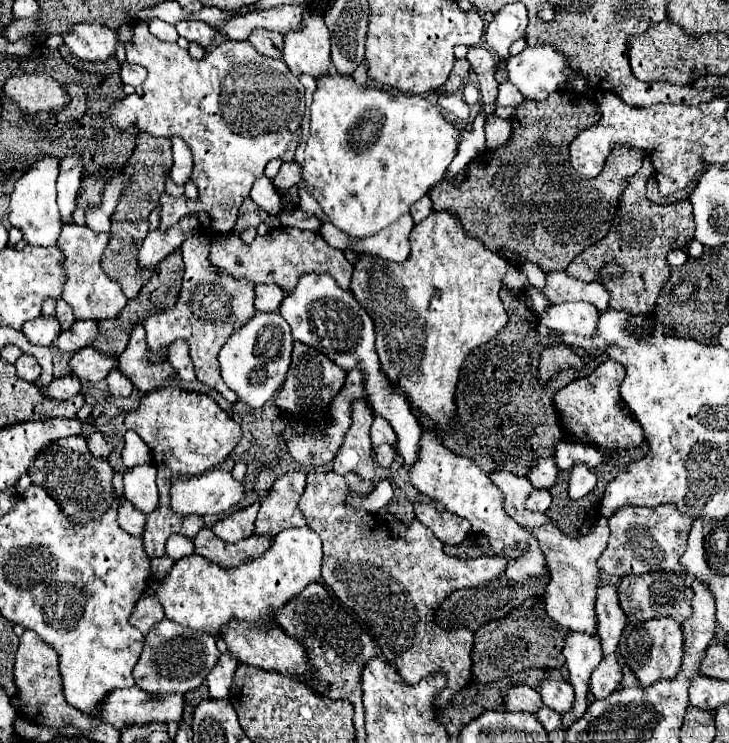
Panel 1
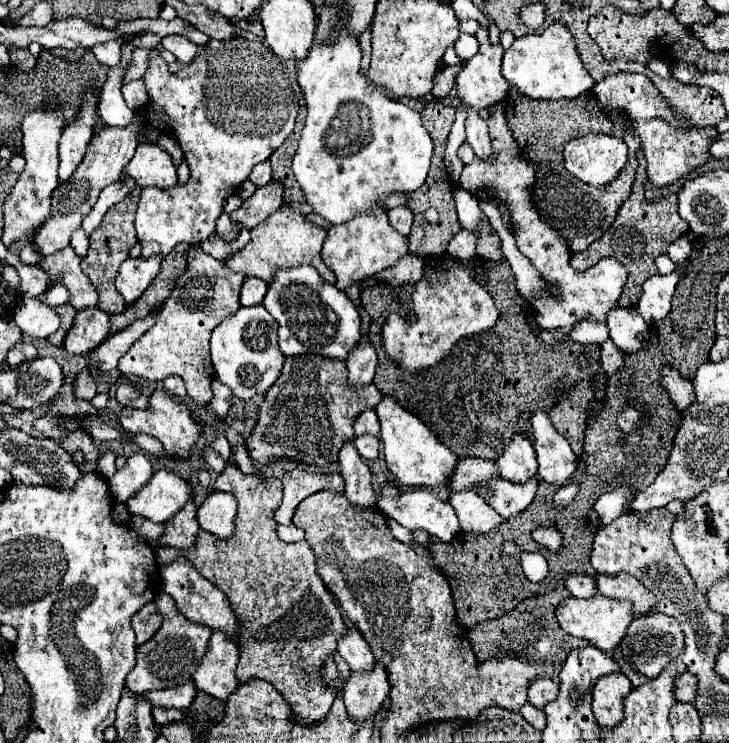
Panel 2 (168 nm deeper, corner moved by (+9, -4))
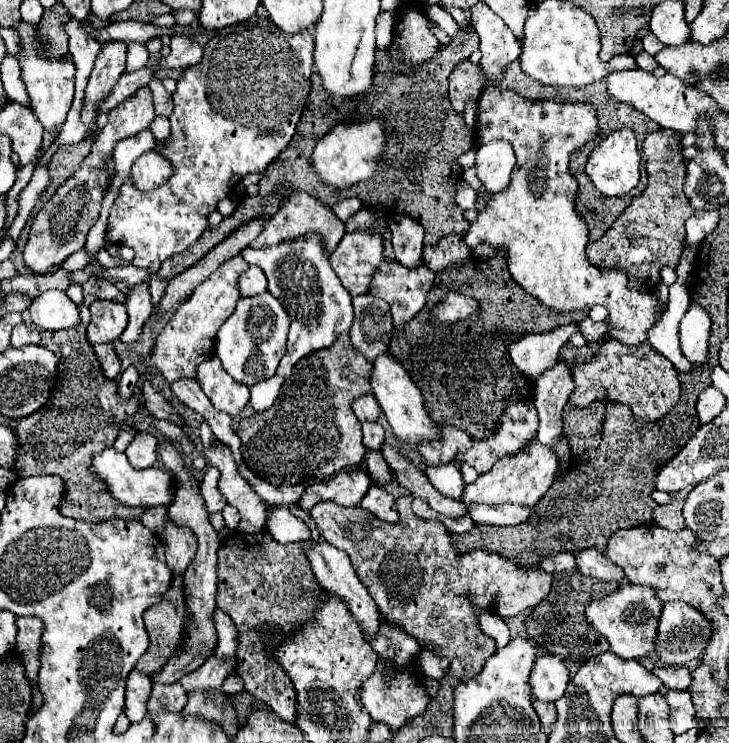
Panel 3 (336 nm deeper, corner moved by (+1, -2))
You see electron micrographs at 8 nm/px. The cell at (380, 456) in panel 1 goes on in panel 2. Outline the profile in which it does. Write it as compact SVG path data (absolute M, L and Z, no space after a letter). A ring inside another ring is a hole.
M360 435L354 439L354 445L356 445L362 459L378 459L380 441L374 435Z

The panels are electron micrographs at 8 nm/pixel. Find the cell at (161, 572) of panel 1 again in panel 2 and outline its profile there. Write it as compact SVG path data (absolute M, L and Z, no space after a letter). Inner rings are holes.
M228 463L216 477L212 491L230 493L238 499L234 535L230 539L218 539L200 531L190 551L156 547L156 563L166 565L178 555L184 555L230 599L230 607L240 621L238 683L254 677L264 679L282 693L296 723L318 723L326 719L334 703L334 691L320 681L318 669L336 651L336 643L344 635L346 623L342 611L318 575L316 555L310 545L306 541L284 543L276 537L274 511L282 499L282 483L278 479L244 475L236 465Z

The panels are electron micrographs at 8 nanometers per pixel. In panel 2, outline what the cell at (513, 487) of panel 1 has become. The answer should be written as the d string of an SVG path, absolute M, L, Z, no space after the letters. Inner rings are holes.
M458 457L456 471L450 475L450 491L474 489L482 479L488 481L490 477L498 477L494 463L478 457Z

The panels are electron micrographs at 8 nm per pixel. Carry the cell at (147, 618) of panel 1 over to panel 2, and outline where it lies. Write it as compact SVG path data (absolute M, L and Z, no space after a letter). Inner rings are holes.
M154 601L146 603L134 617L132 617L132 627L136 633L136 645L140 647L142 643L150 641L154 637L154 633L160 629L162 625L162 615L158 613Z

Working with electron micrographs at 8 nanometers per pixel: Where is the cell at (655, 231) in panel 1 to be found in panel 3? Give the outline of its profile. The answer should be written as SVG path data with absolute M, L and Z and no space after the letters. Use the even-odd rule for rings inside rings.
M660 129L650 133L644 139L642 151L646 155L646 171L648 171L648 187L642 195L638 195L626 211L614 221L608 233L602 239L588 243L586 255L588 261L598 267L620 267L628 271L630 289L652 293L654 285L660 279L660 269L664 265L676 267L682 255L682 241L686 237L684 223L694 213L686 201L682 191L686 179L686 167L676 151L670 149L672 133L670 129Z

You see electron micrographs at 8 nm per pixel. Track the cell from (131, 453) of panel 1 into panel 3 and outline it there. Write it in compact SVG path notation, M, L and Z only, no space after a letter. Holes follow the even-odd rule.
M104 449L102 453L98 453L92 461L92 471L98 473L98 477L102 477L110 489L110 493L124 505L128 507L142 507L142 509L152 509L152 507L168 507L174 501L176 489L174 489L174 481L172 475L166 473L160 467L150 467L144 471L134 471L126 459L124 453L110 449Z

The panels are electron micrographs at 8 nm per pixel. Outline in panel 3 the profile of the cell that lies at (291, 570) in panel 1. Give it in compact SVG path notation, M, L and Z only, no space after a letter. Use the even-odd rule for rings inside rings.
M280 507L268 519L268 531L276 541L287 544L302 542L310 539L310 527L290 513L290 509Z

